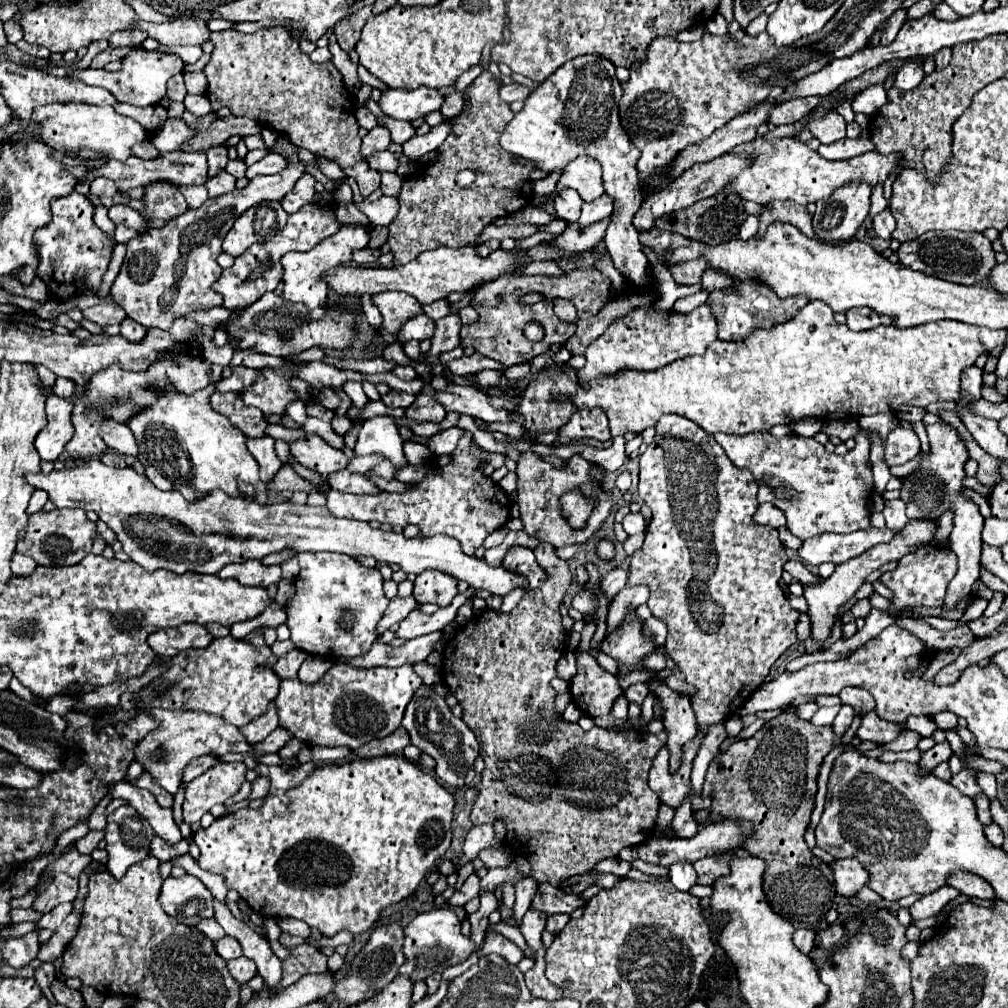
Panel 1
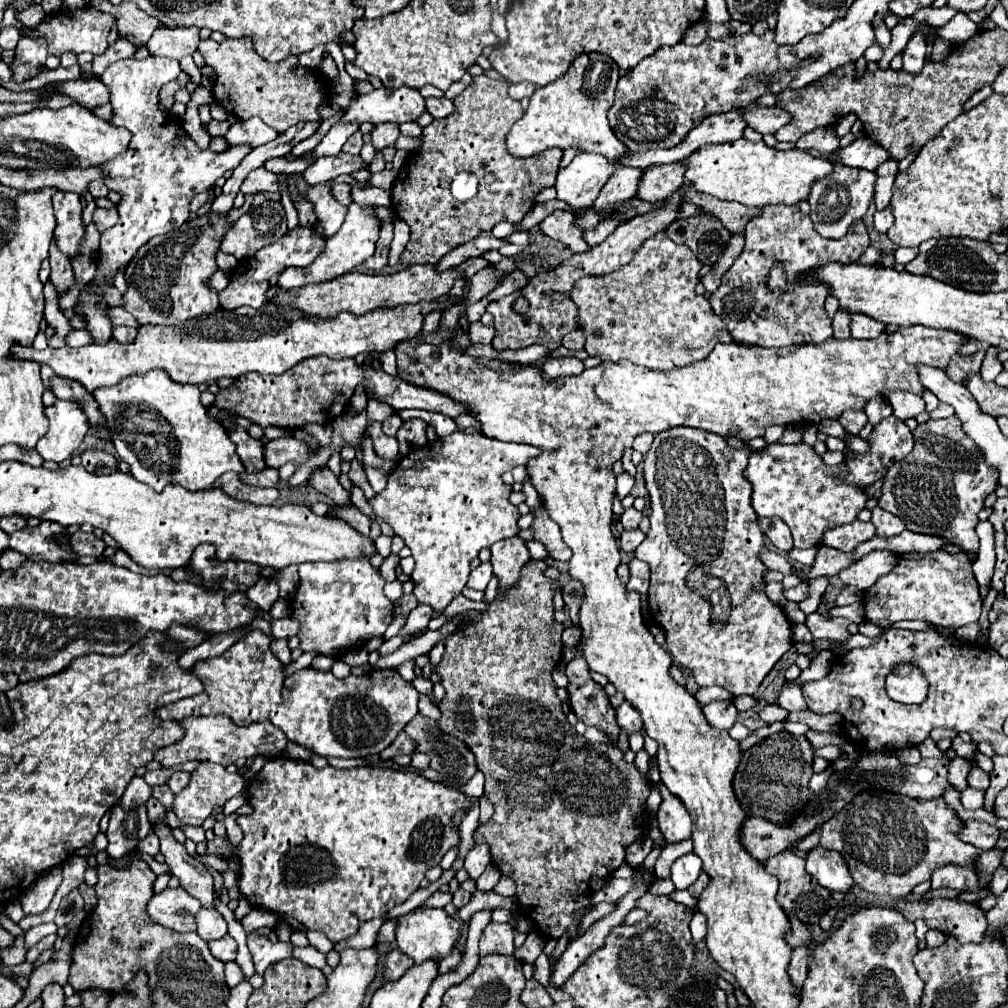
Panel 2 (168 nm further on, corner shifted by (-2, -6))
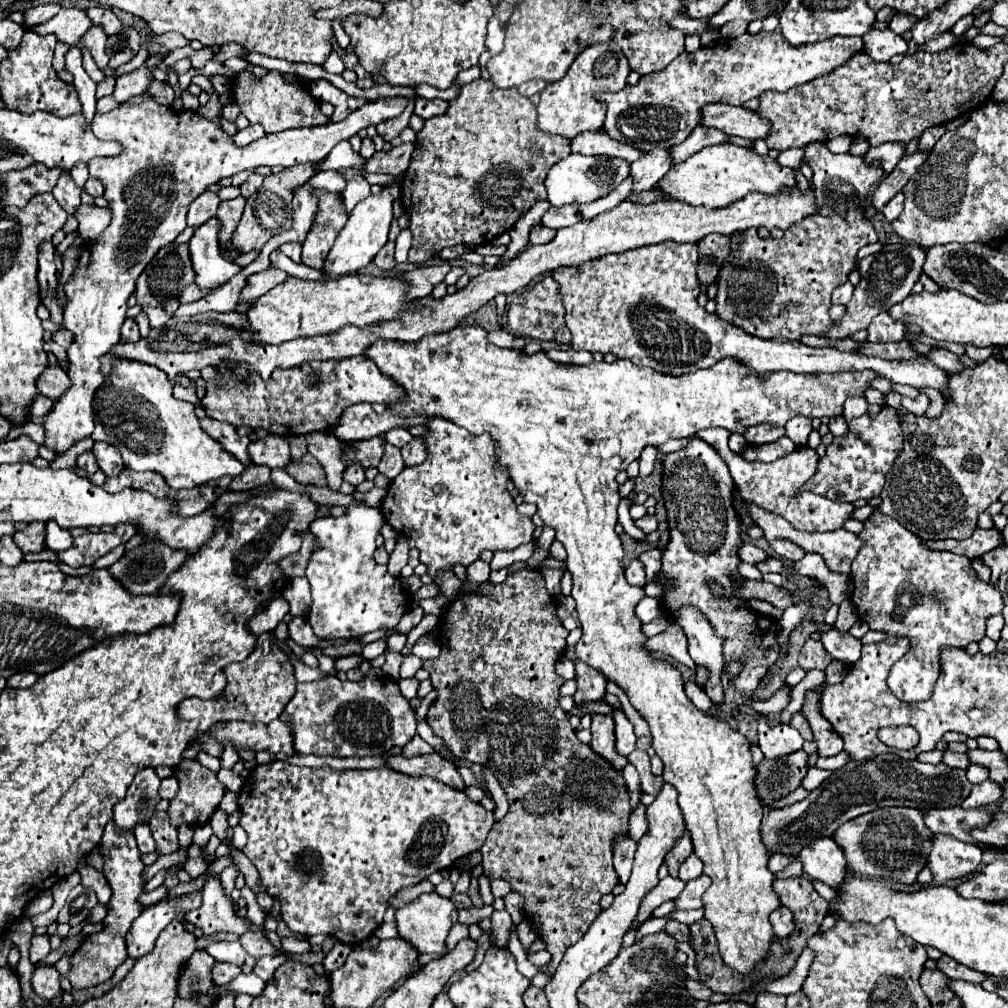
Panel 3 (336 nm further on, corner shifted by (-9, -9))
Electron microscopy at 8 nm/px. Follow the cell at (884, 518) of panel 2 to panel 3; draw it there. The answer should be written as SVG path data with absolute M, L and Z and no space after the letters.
M875 509L875 513L865 521L865 529L859 537L863 537L867 545L853 559L851 601L855 603L857 615L861 615L871 629L885 631L891 637L907 635L911 639L909 653L893 665L887 685L891 693L905 703L927 701L933 695L933 687L939 677L939 647L967 647L971 641L979 641L985 635L987 617L1003 611L1003 593L981 581L967 557L949 551L929 551L915 533L905 529L895 519L879 513L879 509Z

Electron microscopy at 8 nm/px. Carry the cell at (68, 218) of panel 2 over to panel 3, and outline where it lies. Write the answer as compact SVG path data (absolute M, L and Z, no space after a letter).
M63 171L63 177L57 181L53 189L53 197L69 215L73 215L81 205L81 189L75 185L75 181L67 171Z

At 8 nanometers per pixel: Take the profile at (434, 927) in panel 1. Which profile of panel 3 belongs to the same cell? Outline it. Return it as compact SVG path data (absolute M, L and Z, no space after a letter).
M425 893L421 897L417 897L415 901L411 901L409 905L405 905L403 909L397 909L397 929L399 929L399 937L407 943L411 943L417 953L429 953L429 955L443 955L447 951L447 935L449 929L457 923L457 909L455 905L437 895L437 893Z

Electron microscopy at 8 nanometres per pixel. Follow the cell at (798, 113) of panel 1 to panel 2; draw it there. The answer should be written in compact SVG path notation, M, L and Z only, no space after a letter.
M740 108L740 114L744 116L746 126L760 134L774 134L778 128L790 122L790 114L778 108Z

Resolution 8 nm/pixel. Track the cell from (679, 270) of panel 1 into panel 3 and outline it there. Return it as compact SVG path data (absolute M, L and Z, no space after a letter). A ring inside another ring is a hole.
M663 241L659 245L585 261L577 267L555 269L553 277L561 285L567 327L573 335L571 347L589 353L613 353L617 359L631 359L635 365L653 367L659 373L671 375L691 373L711 367L725 357L735 357L759 373L843 373L853 369L873 369L881 377L899 385L911 385L917 389L933 387L941 395L949 393L949 375L923 357L909 361L883 361L879 357L841 353L831 347L813 349L801 341L789 341L783 337L761 339L719 319L715 313L707 313L697 303L697 295L701 293L697 259L695 245ZM637 325L643 325L643 333L657 333L655 339L641 339Z

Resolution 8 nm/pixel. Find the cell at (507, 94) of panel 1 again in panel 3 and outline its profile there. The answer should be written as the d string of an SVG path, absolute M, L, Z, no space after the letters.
M537 79L537 81L527 81L527 83L521 83L521 85L517 87L517 91L519 91L521 95L525 95L525 97L531 97L531 95L535 95L535 93L541 93L545 85L547 85L547 83L541 81L541 79Z

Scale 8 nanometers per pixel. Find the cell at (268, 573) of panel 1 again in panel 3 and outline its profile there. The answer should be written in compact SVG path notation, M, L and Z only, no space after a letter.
M283 597L273 599L263 613L259 613L257 617L251 617L251 619L247 621L249 633L257 637L257 635L261 635L261 633L265 633L265 631L273 631L287 611L289 611L289 605L287 605L287 601L285 601Z

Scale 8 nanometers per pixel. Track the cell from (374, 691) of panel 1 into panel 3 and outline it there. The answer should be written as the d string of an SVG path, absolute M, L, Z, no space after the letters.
M325 675L321 677L319 681L311 681L311 683L297 683L297 691L293 695L293 699L287 703L285 711L281 713L279 717L293 733L293 747L295 747L295 753L313 753L313 755L319 755L319 757L325 757L325 755L331 755L331 757L369 757L369 755L387 755L393 747L403 747L407 741L413 739L413 735L417 733L417 717L415 717L415 709L409 705L409 701L401 695L399 691L399 683L389 679L389 677L379 677L379 679L361 679L357 683L353 681L341 681L337 679L335 675Z

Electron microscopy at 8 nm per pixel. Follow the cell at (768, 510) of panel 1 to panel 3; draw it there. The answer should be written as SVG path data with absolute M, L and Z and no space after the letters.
M775 539L775 541L771 541L771 547L779 557L783 557L787 561L795 561L795 563L799 559L803 559L803 555L805 555L805 551L789 539Z

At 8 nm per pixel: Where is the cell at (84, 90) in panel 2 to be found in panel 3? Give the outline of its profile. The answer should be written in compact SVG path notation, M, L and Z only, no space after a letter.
M151 55L137 71L133 73L127 73L127 75L121 75L115 83L115 91L113 91L113 97L117 103L123 103L139 93L143 93L143 89L147 89L147 85L151 83L153 75L151 75L151 67L155 67L165 55Z

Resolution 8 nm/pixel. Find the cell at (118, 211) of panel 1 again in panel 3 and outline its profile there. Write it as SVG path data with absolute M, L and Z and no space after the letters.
M81 205L75 217L79 221L79 235L85 241L93 241L111 225L111 209L101 209L97 205Z

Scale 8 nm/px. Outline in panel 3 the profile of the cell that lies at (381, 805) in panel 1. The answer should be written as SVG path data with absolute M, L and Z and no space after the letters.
M285 761L255 765L253 773L245 779L245 783L239 791L239 809L241 809L239 825L247 831L247 845L243 847L243 853L257 867L261 883L265 885L265 891L271 897L279 899L281 919L287 923L287 927L293 933L303 933L303 935L317 935L317 933L331 935L337 941L347 943L347 945L359 945L381 925L383 913L389 909L389 895L395 895L397 891L427 879L431 873L451 867L455 861L459 861L467 853L481 849L483 841L487 839L489 829L495 823L495 817L491 811L485 811L479 803L473 803L463 791L447 787L445 783L441 783L433 777L411 777L411 775L393 771L389 767L363 769L363 771L331 771L327 767L309 769L309 767L295 767Z

